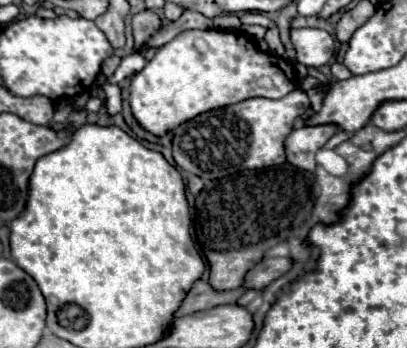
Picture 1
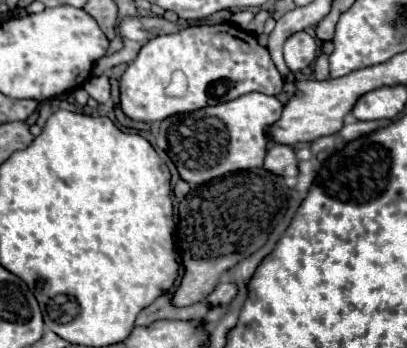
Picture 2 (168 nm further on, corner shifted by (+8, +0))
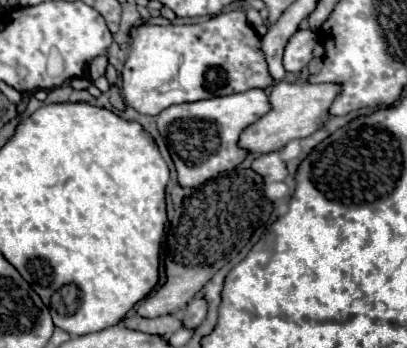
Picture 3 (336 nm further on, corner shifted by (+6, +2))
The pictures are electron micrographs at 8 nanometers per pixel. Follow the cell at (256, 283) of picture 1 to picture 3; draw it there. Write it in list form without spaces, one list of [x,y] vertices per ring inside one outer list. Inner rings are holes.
[[[200,296],[192,298],[186,306],[186,310],[182,310],[180,318],[182,318],[184,328],[196,328],[206,318],[206,302]]]

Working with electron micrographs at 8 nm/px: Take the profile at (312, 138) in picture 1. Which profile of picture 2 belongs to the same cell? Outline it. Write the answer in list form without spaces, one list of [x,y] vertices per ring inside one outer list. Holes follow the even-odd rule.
[[[270,144],[264,160],[264,168],[280,174],[280,176],[298,176],[298,156],[292,146],[286,144]]]

